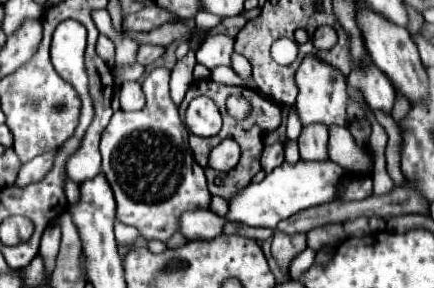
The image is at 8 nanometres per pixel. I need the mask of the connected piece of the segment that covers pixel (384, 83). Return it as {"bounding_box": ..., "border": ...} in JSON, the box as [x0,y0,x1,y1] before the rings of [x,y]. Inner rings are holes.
{"bounding_box":[349,62,395,114],"border":[[[373,62],[361,70],[351,70],[349,86],[357,86],[373,110],[391,114],[395,104],[395,88],[389,78],[377,66],[373,66]]]}

